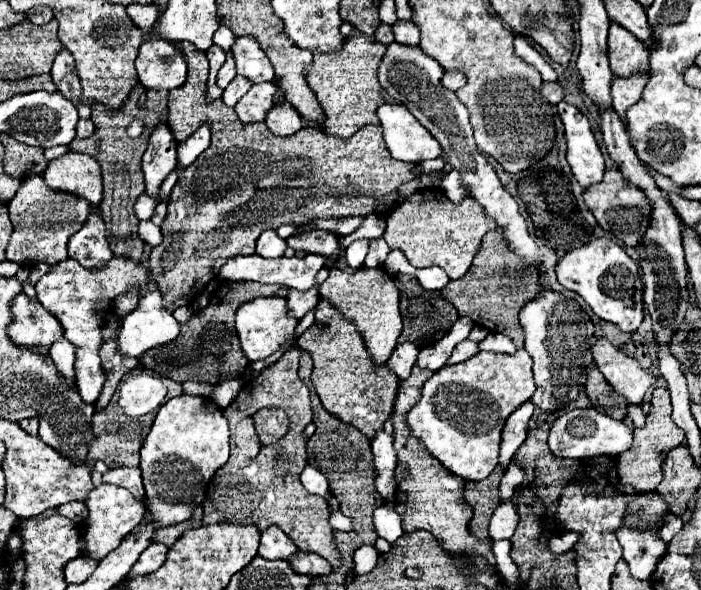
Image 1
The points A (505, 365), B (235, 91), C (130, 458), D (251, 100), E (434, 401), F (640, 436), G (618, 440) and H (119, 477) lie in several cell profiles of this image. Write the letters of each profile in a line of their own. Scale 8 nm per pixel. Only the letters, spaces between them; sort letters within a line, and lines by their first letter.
A E
B
C
D
F
G
H

